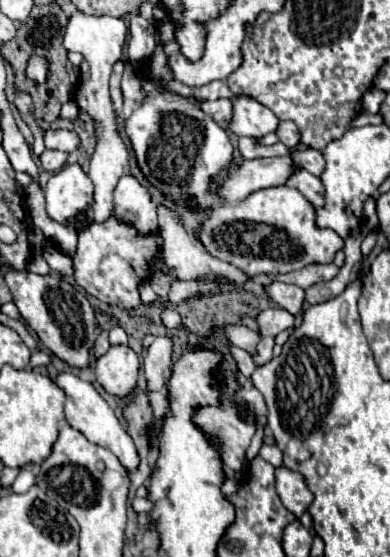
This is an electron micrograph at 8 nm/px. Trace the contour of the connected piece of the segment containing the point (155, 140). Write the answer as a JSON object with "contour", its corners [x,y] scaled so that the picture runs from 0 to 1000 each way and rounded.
{"contour":[[[400,83],[395,97],[379,104],[379,118],[410,144],[374,136],[369,162],[379,165],[379,176],[323,215],[323,241],[344,262],[354,298],[385,330],[405,334],[431,355],[462,359],[492,352],[482,366],[533,377],[564,363],[559,345],[544,345],[538,338],[544,316],[595,294],[590,248],[508,194],[497,176],[462,176],[462,169],[446,169],[421,154],[421,144],[441,144],[441,129],[426,118],[426,101],[410,83]]]}

